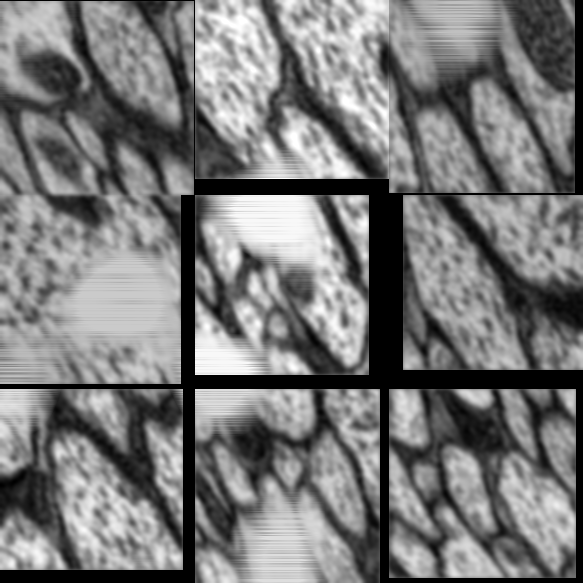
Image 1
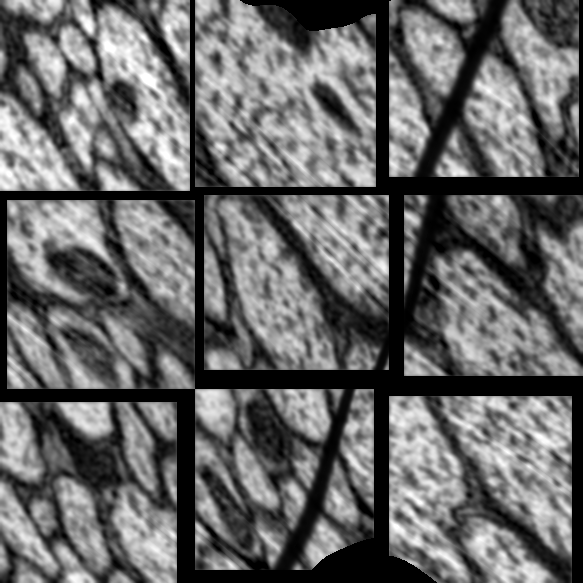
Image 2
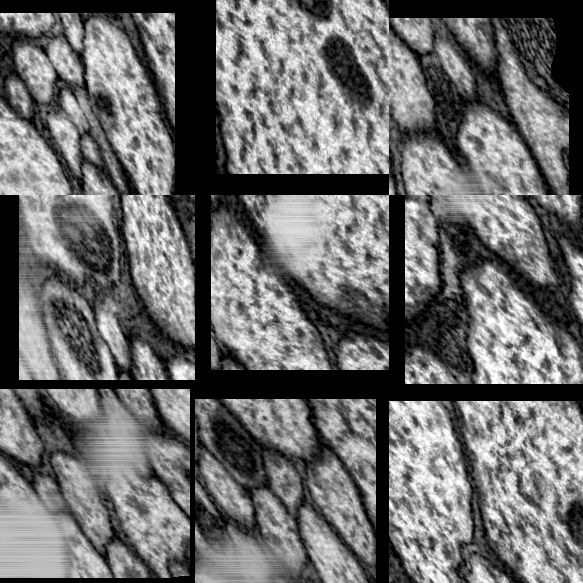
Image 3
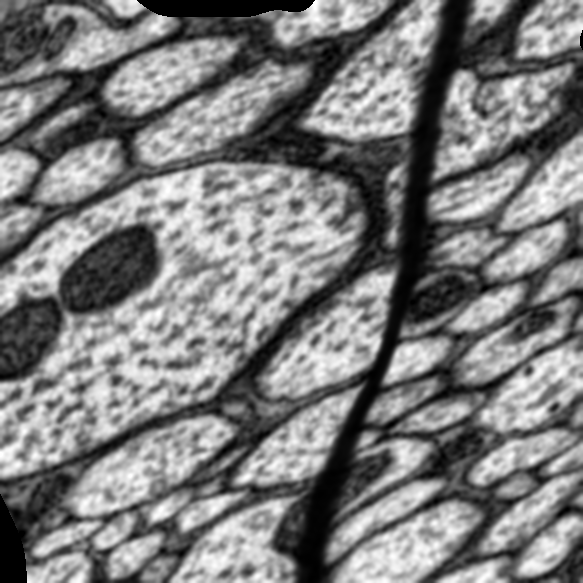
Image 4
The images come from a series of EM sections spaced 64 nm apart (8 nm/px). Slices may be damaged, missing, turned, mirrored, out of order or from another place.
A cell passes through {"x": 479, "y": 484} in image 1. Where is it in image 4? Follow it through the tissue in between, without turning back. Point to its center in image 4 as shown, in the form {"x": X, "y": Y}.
{"x": 521, "y": 452}

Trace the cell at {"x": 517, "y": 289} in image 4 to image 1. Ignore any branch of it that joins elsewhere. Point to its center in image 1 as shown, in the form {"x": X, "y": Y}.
{"x": 240, "y": 485}

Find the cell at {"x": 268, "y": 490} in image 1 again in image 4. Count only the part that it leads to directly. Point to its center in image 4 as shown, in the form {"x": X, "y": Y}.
{"x": 529, "y": 250}

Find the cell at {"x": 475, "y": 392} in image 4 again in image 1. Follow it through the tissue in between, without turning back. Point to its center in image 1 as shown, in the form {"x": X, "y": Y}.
{"x": 518, "y": 414}

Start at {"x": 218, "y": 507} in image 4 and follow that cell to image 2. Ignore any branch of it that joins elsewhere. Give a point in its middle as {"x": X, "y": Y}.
{"x": 80, "y": 136}

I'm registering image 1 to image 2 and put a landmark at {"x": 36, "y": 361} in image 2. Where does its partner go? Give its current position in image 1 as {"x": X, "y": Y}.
{"x": 10, "y": 171}

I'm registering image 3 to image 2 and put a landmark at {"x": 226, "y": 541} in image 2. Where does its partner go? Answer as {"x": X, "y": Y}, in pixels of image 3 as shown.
{"x": 200, "y": 545}

